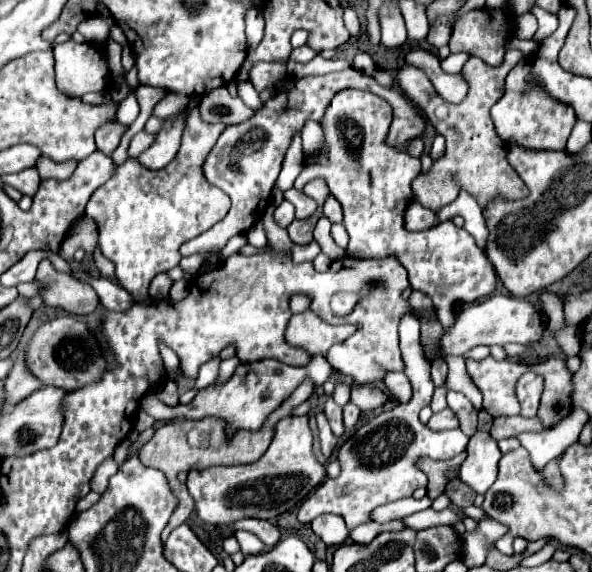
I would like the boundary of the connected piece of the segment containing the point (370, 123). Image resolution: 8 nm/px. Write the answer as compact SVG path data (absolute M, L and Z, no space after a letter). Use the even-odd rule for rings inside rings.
M357 89L339 91L331 99L331 103L319 123L323 129L323 135L325 135L325 147L323 147L325 161L321 161L321 157L305 157L303 155L303 169L301 169L299 177L295 179L295 189L303 189L305 183L313 181L319 175L329 175L331 195L343 205L343 215L345 215L343 225L351 237L347 253L357 253L357 255L363 255L365 259L395 257L397 261L401 261L401 265L409 273L411 287L427 293L433 299L439 321L441 321L443 329L447 330L455 322L455 305L491 295L497 285L497 275L495 275L493 265L485 257L483 249L479 249L475 245L475 239L465 229L441 229L437 235L437 233L433 233L437 229L411 233L403 227L403 211L413 201L411 181L421 173L421 159L411 157L409 153L389 147L385 143L391 121L393 121L393 109L389 107L389 103L385 99L381 99L373 93L367 93L367 91L357 91ZM343 129L355 129L355 137L345 137Z

